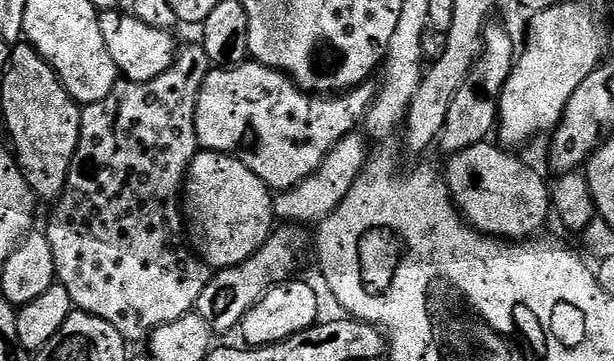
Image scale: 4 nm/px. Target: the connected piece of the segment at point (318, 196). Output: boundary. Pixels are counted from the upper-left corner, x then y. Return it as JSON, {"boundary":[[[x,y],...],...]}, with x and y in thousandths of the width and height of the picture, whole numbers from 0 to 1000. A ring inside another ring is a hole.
{"boundary":[[[591,368],[567,371],[531,432],[515,479],[505,485],[498,501],[487,504],[476,526],[458,526],[448,540],[443,587],[458,618],[482,620],[476,615],[508,615],[520,620],[541,596],[544,584],[564,554],[564,537],[593,479],[593,463],[601,457],[599,438],[601,385]]]}

